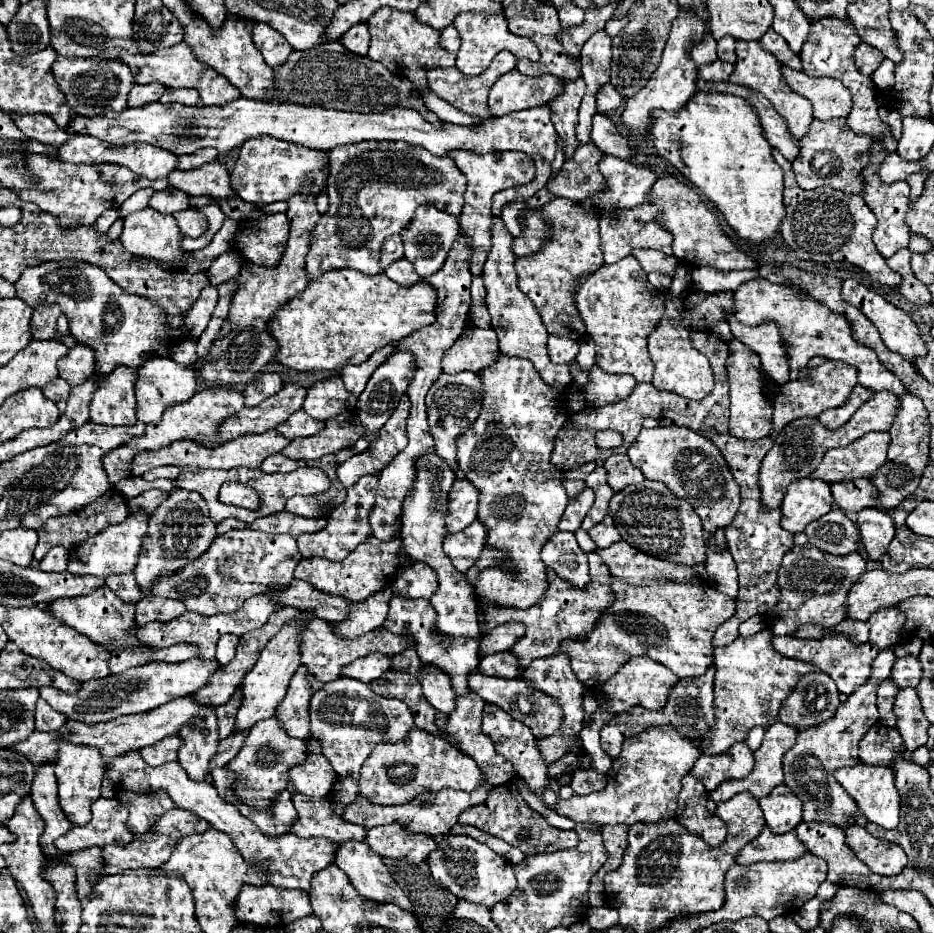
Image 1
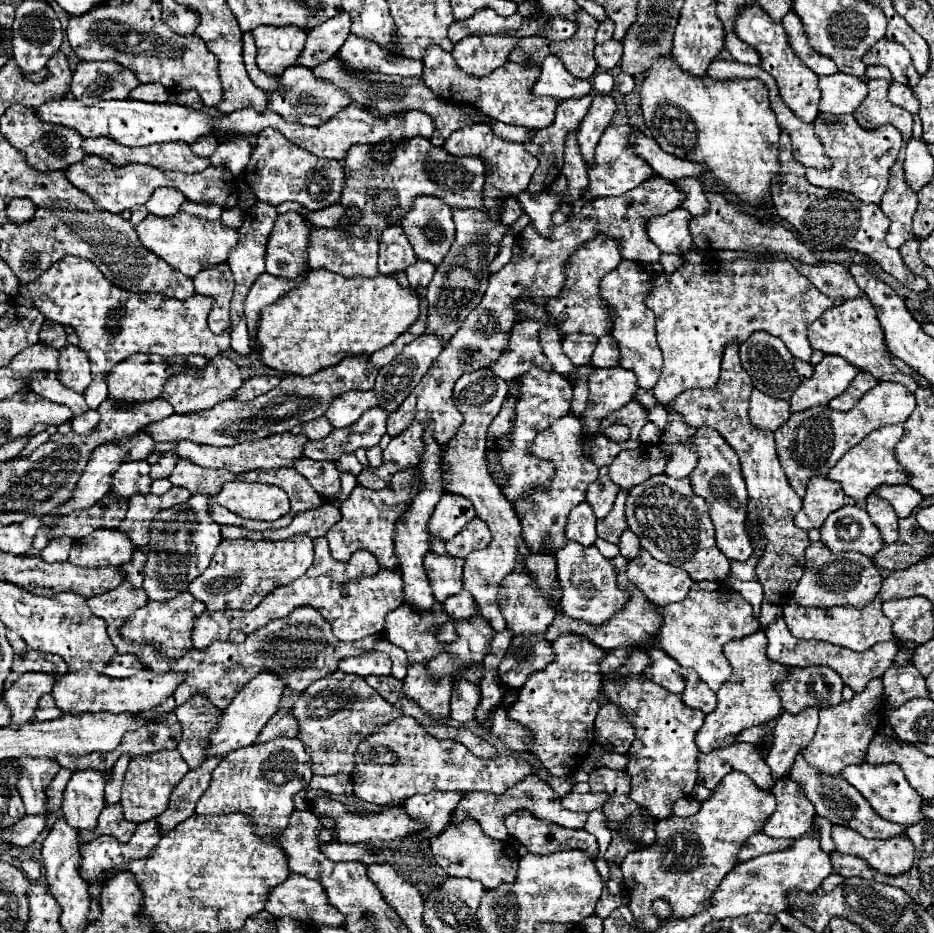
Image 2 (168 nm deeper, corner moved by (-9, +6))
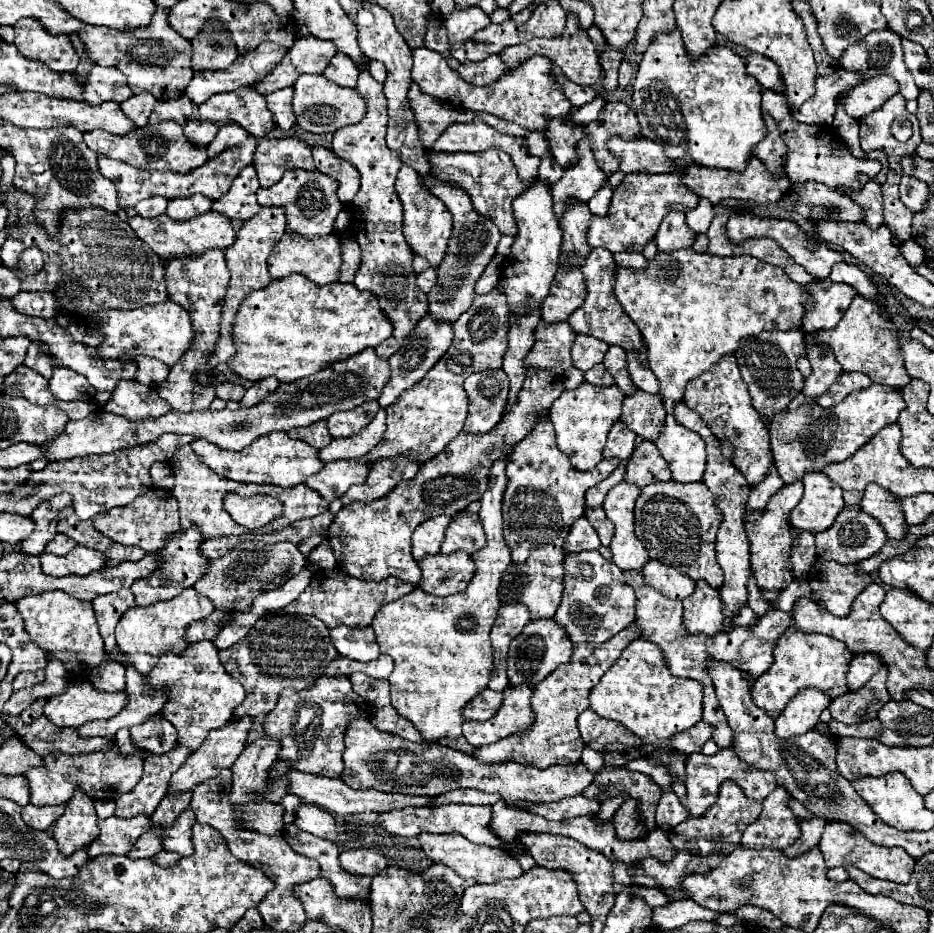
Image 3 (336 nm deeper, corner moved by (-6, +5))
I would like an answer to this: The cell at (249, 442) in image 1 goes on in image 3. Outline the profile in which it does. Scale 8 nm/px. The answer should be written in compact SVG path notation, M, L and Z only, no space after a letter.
M271 432L269 436L261 436L251 446L231 452L231 450L219 450L207 440L195 440L191 442L193 452L197 458L207 464L213 472L219 476L239 480L239 482L255 482L255 484L277 484L277 486L295 486L305 482L311 474L317 474L323 468L323 462L317 456L317 448L311 448L309 444L303 444L303 440L293 440L287 436L287 432Z

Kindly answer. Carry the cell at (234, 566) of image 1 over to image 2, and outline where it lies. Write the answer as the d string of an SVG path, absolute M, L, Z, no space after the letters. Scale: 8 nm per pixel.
M294 535L286 541L224 539L216 549L210 567L192 583L192 593L196 595L196 599L206 603L210 611L218 609L252 611L270 591L302 577L306 569L312 565L312 561L314 561L314 547L308 535Z

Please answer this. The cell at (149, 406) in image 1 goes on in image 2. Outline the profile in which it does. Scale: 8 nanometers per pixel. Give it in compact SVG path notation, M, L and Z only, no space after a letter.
M146 353L130 355L108 371L108 397L130 403L156 399L162 393L162 383L166 383L170 375L174 375L174 371L166 359Z

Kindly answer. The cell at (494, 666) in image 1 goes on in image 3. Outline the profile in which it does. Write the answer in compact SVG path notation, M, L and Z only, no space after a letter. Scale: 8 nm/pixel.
M553 618L541 620L541 634L537 634L539 632L537 624L531 624L531 628L533 626L535 626L535 634L523 630L515 640L511 640L511 648L507 656L507 676L513 686L527 684L533 688L545 676L549 676L559 664L565 664L571 658L571 640L567 640L567 634L559 624L555 624Z

